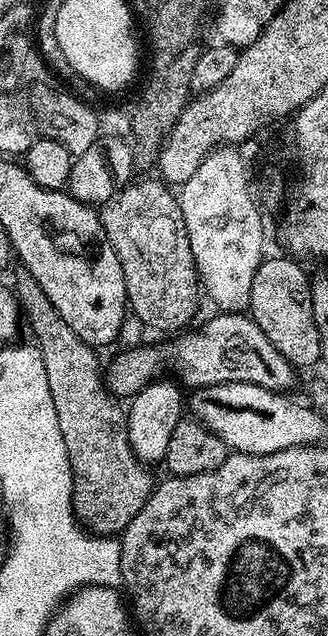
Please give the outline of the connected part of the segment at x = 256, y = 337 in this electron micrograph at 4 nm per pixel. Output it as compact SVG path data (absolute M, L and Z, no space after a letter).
M220 312L215 315L197 332L185 331L169 339L172 341L161 348L132 348L129 352L118 353L106 364L108 391L117 398L131 398L151 384L154 378L163 377L164 367L180 372L179 383L184 386L189 384L192 390L230 382L246 382L271 392L287 393L292 390L288 388L296 384L297 369L289 360L282 358L278 350L274 350L270 338L262 334L262 328L252 320L251 315L244 312Z

